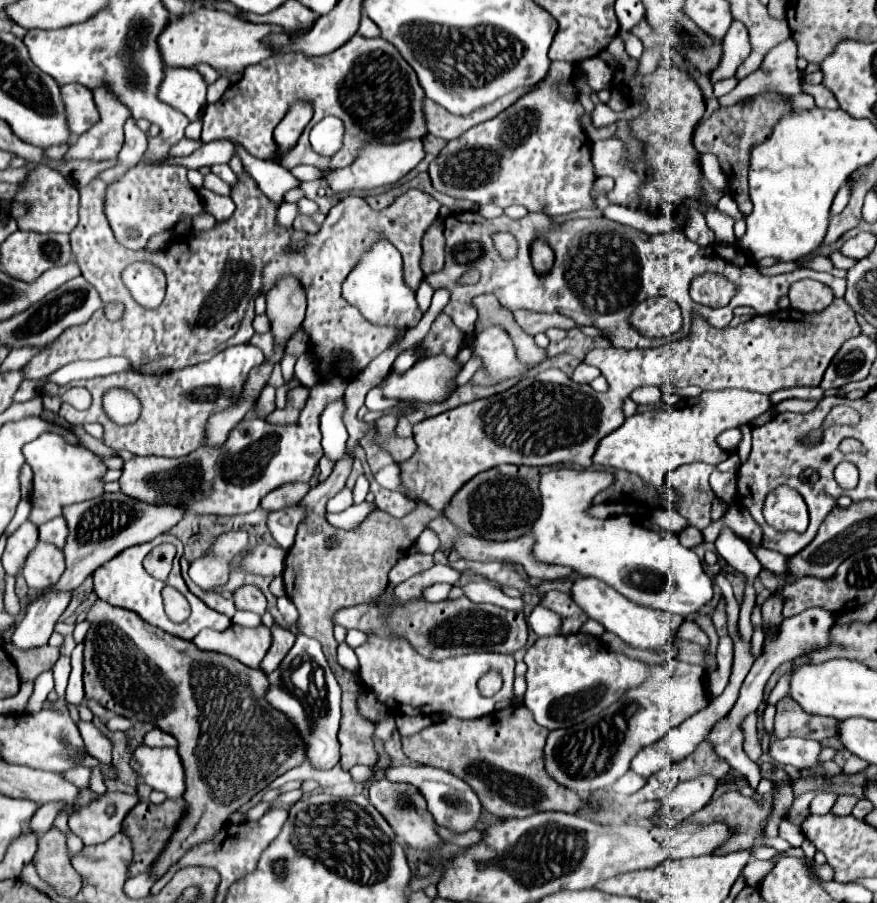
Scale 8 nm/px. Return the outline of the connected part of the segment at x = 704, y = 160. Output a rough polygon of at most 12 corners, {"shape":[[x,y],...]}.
{"shape":[[713,154],[701,156],[703,174],[713,186],[725,190],[727,176]]}

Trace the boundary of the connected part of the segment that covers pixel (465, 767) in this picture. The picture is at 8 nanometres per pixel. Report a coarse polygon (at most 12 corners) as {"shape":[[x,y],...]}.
{"shape":[[525,704],[447,718],[403,752],[467,782],[497,818],[577,814]]}

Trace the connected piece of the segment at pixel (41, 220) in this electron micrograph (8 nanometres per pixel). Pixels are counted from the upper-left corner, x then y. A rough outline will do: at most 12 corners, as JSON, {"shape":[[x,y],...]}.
{"shape":[[33,168],[15,202],[19,230],[71,232],[79,192],[59,172]]}

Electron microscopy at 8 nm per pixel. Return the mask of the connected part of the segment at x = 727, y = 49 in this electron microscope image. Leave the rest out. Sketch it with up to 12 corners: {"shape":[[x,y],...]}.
{"shape":[[733,22],[711,78],[735,76],[751,54],[747,28]]}

